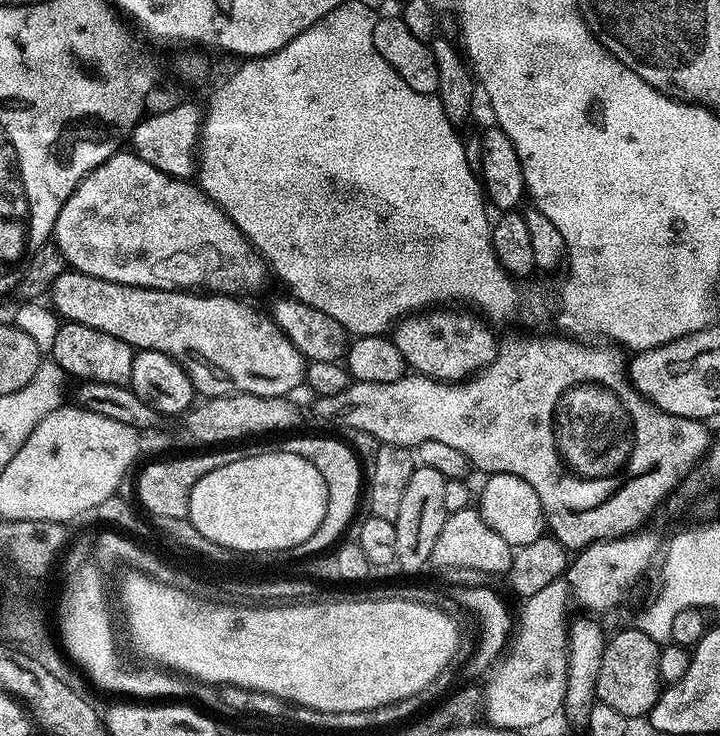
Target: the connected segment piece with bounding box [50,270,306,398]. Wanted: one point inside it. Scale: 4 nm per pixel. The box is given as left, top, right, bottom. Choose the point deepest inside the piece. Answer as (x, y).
(225, 347)

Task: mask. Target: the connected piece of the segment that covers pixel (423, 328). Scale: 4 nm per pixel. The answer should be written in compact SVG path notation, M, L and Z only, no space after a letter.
M452 311L420 314L395 327L396 345L405 365L413 373L428 376L431 380L464 382L489 368L496 360L498 343L491 332L480 321L470 316L458 316Z

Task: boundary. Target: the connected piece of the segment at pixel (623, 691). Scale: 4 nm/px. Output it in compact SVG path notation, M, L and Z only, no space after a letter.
M629 626L625 632L618 632L614 636L609 635L604 645L602 666L598 666L596 700L626 717L647 717L662 691L658 670L660 649L657 640L650 638L650 634L642 634L642 630L635 626Z

